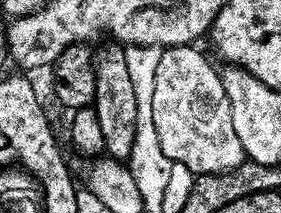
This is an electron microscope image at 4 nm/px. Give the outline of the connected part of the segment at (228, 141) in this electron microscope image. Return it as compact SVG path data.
M195 44L170 45L161 52L153 85L153 121L158 143L169 160L190 167L193 175L237 169L246 158L234 131L224 78L196 48Z

